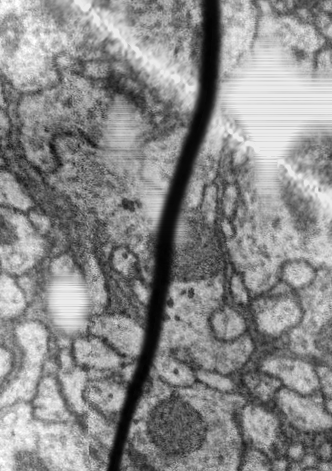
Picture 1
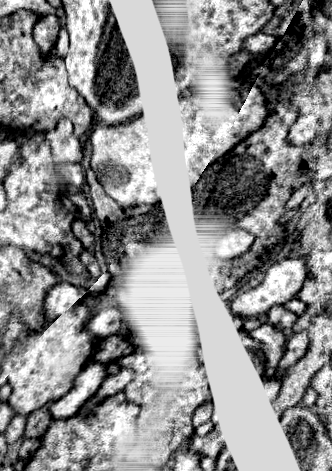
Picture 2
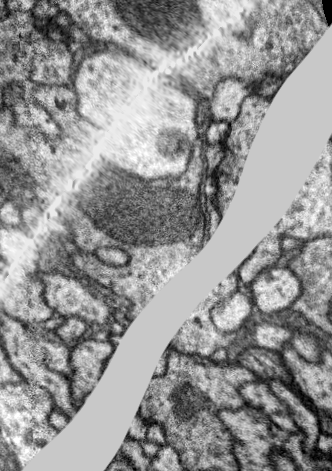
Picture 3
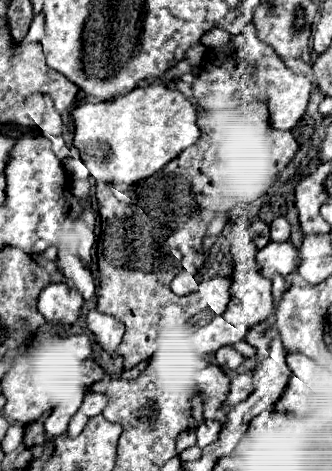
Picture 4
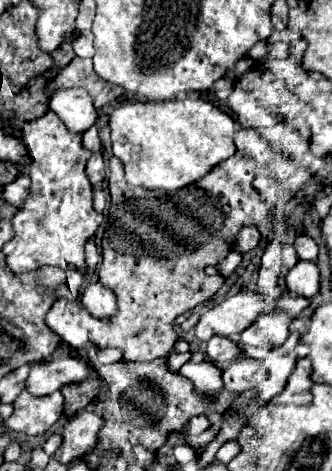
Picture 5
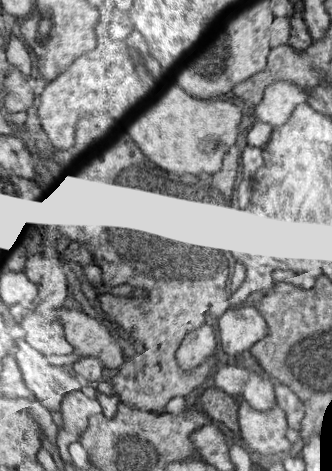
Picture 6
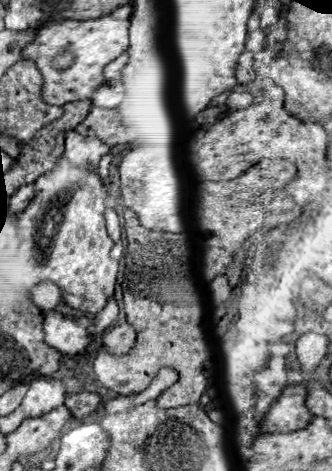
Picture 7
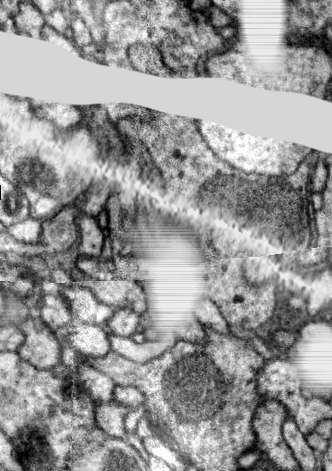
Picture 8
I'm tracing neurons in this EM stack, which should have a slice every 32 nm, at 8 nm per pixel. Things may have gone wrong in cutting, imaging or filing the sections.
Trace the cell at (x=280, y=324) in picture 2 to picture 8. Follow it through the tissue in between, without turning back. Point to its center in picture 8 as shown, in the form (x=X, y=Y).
(x=124, y=323)

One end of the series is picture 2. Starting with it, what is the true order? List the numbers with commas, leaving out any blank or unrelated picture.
2, 4, 3, 6, 5, 1, 7, 8

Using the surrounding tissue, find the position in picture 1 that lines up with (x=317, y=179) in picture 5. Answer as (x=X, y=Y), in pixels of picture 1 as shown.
(x=46, y=196)

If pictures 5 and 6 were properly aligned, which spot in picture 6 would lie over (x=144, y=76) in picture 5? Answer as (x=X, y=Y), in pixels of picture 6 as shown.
(x=213, y=76)

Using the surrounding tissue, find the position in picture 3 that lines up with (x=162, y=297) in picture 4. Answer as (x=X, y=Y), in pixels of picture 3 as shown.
(x=138, y=269)

